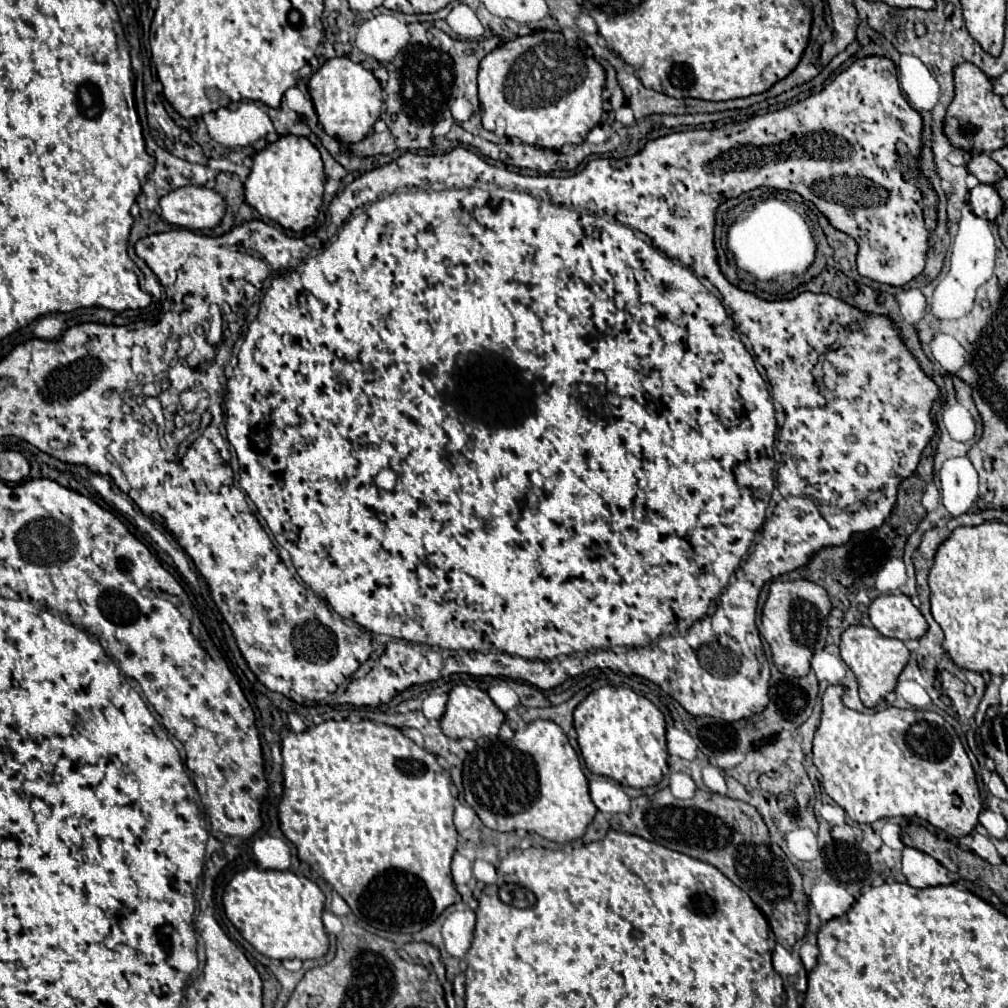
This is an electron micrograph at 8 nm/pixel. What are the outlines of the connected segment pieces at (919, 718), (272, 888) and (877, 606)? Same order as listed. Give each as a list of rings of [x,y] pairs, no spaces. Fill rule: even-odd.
[[[828,687],[822,697],[822,719],[814,735],[814,765],[822,773],[824,791],[856,823],[874,823],[884,817],[920,817],[934,827],[964,837],[974,831],[982,809],[980,789],[972,763],[954,727],[934,711],[886,707],[874,713],[858,713],[842,705],[844,687]]]
[[[246,869],[236,875],[244,875],[246,879],[232,879],[222,895],[224,913],[230,923],[240,931],[240,935],[262,955],[270,959],[320,959],[328,951],[328,935],[322,925],[324,911],[324,893],[316,883],[306,879],[304,875],[296,875],[292,871],[262,871],[262,869]]]
[[[878,595],[870,603],[870,619],[884,637],[920,639],[928,623],[906,595]]]

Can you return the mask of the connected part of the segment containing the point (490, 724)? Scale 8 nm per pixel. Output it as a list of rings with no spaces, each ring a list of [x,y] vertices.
[[[456,685],[448,693],[446,711],[440,719],[442,733],[452,739],[480,739],[498,735],[504,713],[492,703],[486,691],[468,685]]]

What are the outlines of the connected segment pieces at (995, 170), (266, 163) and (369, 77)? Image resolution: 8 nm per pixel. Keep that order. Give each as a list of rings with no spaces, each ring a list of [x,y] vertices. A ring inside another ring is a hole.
[[[976,153],[972,155],[970,163],[968,163],[968,171],[986,185],[994,185],[996,181],[1000,181],[1004,177],[1004,171],[1000,171],[1000,167],[996,167],[996,161],[990,159],[990,155],[984,153]]]
[[[284,135],[254,155],[252,171],[244,183],[246,201],[264,219],[274,221],[284,229],[304,231],[318,217],[324,195],[324,181],[326,175],[318,149],[306,137]]]
[[[348,57],[328,59],[308,81],[308,91],[316,113],[320,113],[320,125],[324,131],[344,145],[362,141],[380,119],[382,113],[382,87],[372,71],[360,63],[352,63]]]

